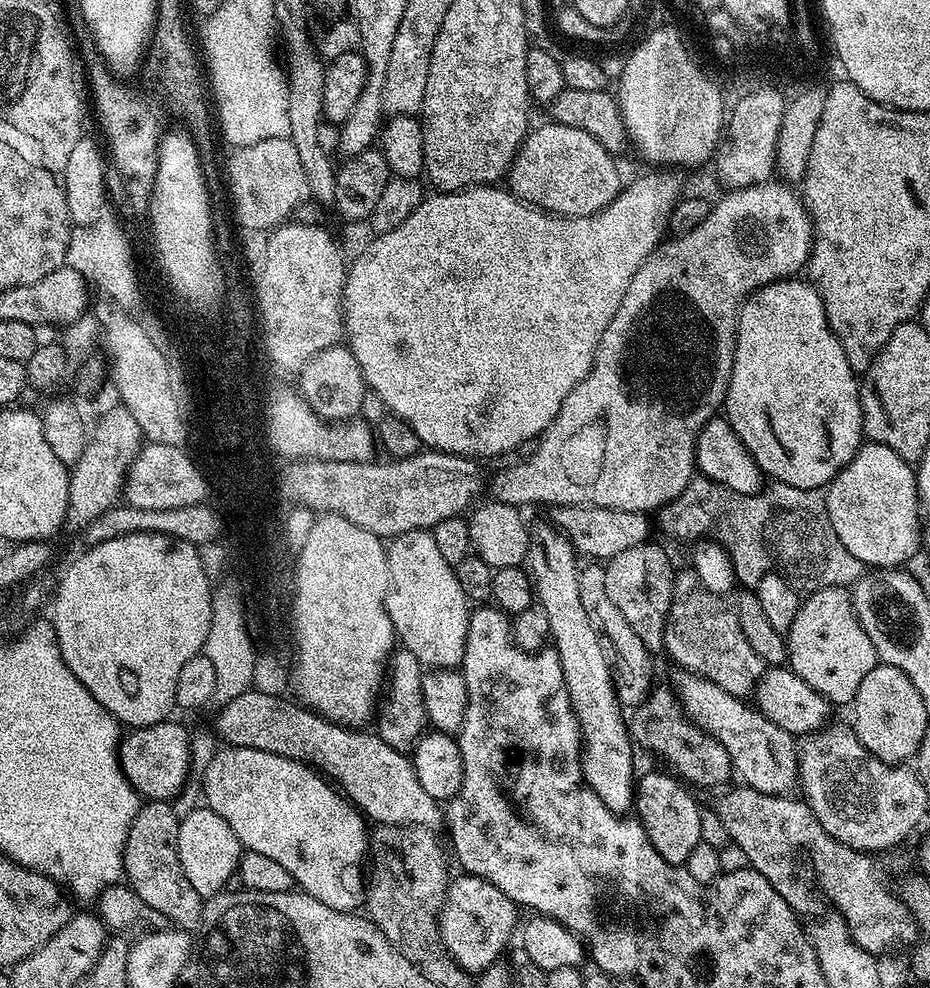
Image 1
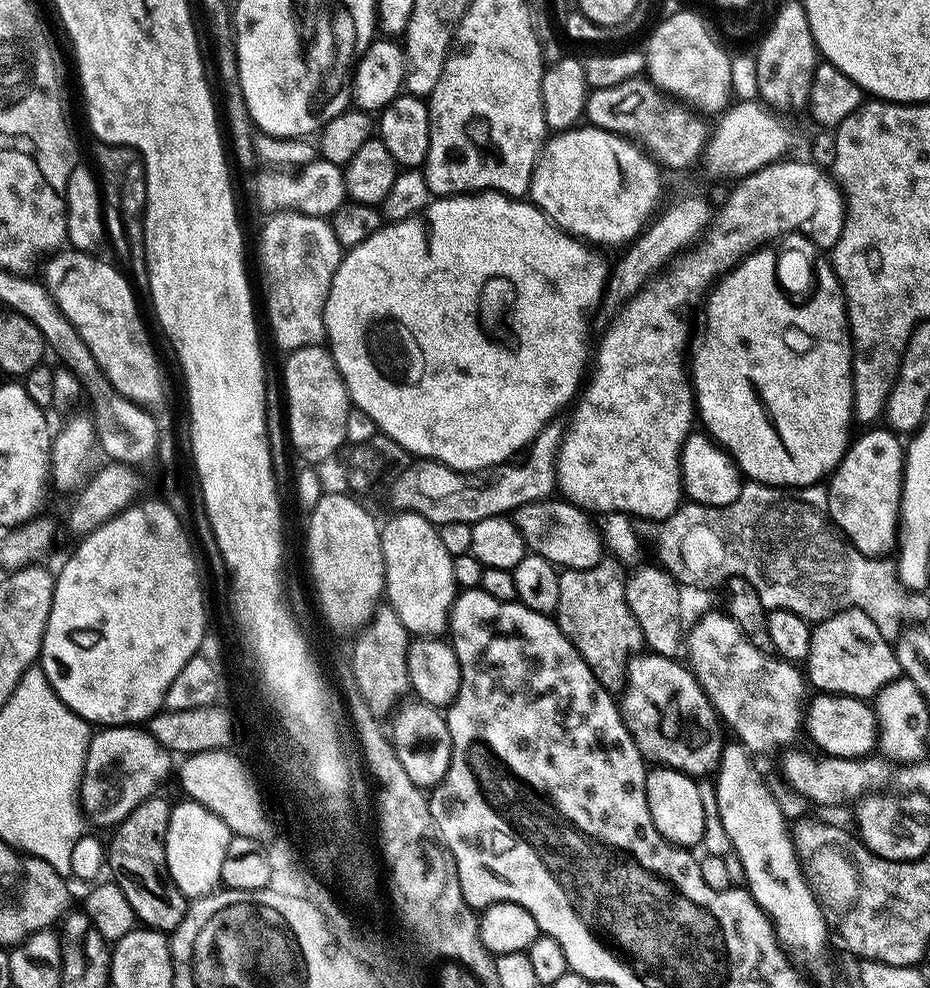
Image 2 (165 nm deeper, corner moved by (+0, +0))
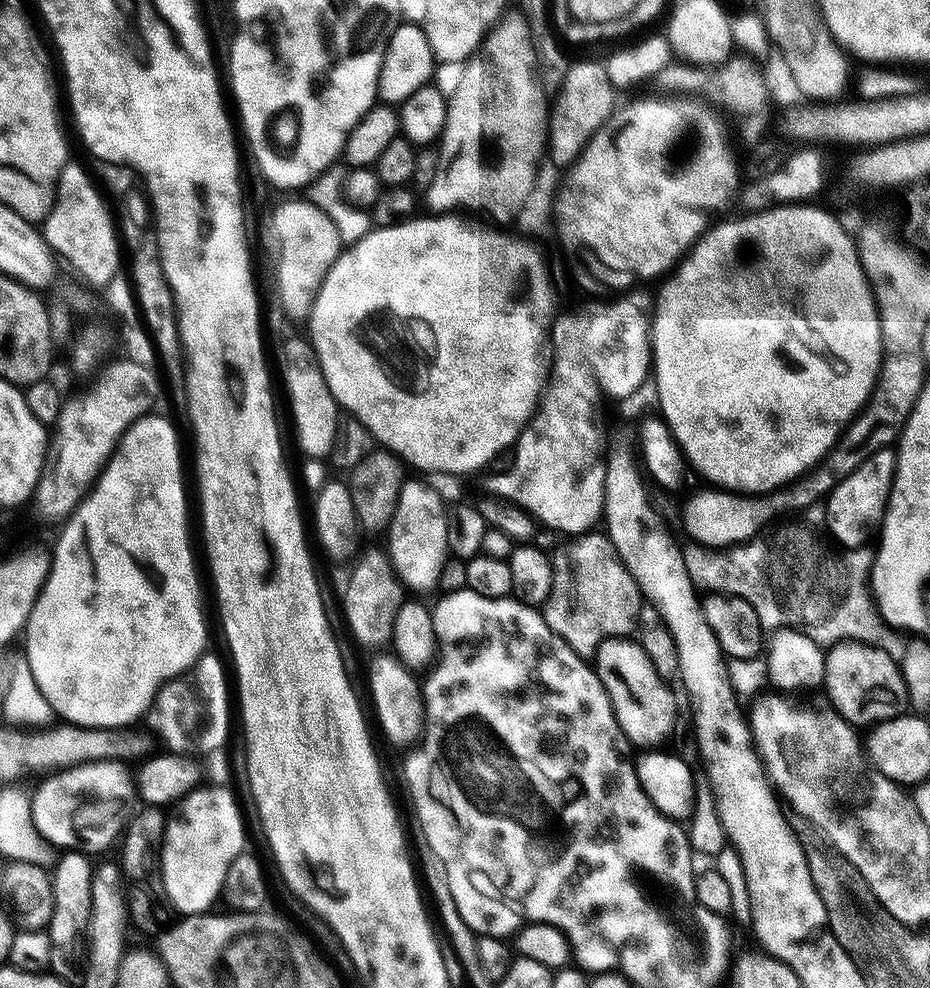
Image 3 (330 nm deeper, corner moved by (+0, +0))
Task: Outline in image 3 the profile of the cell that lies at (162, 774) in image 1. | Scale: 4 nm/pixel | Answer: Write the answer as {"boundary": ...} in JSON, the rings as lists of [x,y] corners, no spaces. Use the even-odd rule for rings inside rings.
{"boundary":[[[95,760],[89,764],[78,764],[74,768],[57,770],[45,775],[41,779],[44,781],[37,786],[36,793],[31,793],[30,796],[32,821],[42,834],[42,838],[57,849],[79,850],[85,854],[100,852],[103,848],[110,847],[116,839],[117,843],[127,829],[138,804],[137,781],[133,773],[131,776],[124,768],[127,767],[119,760]]]}

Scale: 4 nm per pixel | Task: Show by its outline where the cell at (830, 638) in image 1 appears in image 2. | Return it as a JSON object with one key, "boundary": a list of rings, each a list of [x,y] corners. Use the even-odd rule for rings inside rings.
{"boundary":[[[851,608],[845,612],[839,612],[830,618],[819,621],[812,628],[810,650],[806,661],[806,676],[810,681],[811,687],[813,684],[816,690],[821,693],[875,698],[886,685],[900,675],[900,663],[896,657],[895,647],[889,640],[882,638],[878,626],[874,626],[874,622],[870,622],[870,618],[862,610]]]}

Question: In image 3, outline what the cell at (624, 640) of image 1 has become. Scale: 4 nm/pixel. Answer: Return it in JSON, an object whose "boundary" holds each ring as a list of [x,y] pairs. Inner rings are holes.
{"boundary":[[[600,530],[584,535],[594,546],[594,550],[598,550],[598,576],[552,576],[552,589],[548,595],[548,601],[542,605],[542,615],[550,626],[550,630],[557,632],[578,655],[592,658],[595,657],[602,641],[627,637],[628,631],[632,627],[632,631],[637,627],[638,621],[641,619],[642,593],[607,535]]]}

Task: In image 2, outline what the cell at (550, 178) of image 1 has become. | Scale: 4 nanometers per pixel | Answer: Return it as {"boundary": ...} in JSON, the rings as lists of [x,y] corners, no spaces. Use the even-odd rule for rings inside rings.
{"boundary":[[[577,126],[547,137],[532,175],[530,200],[556,227],[589,245],[628,246],[648,228],[657,211],[659,171],[651,155],[627,136]]]}

